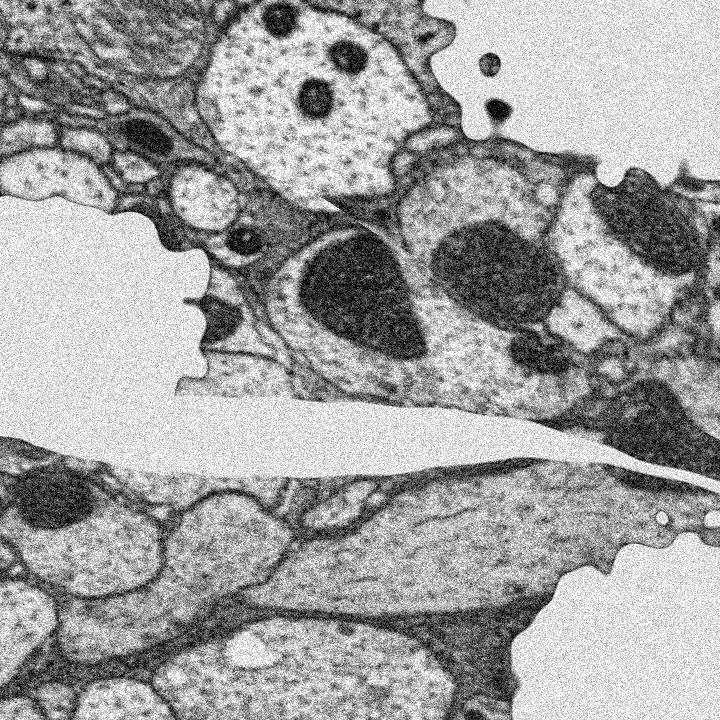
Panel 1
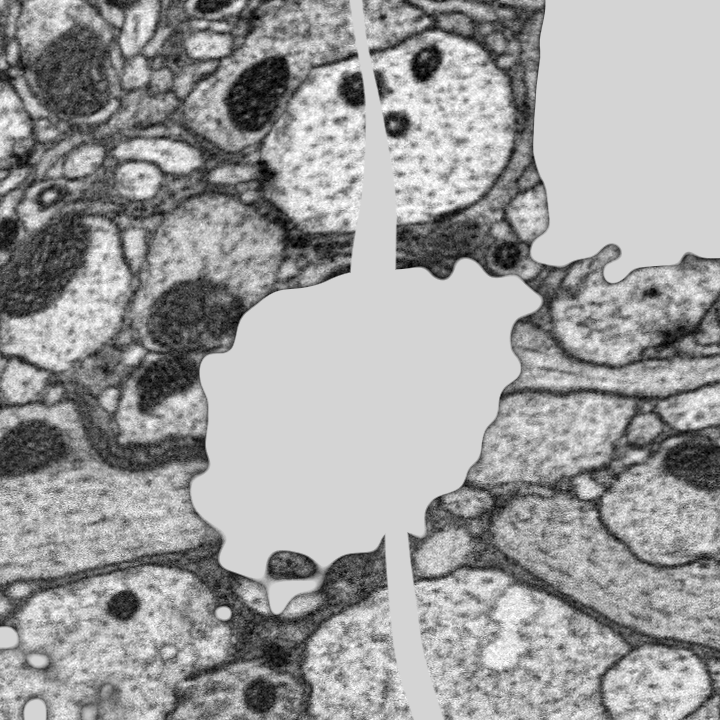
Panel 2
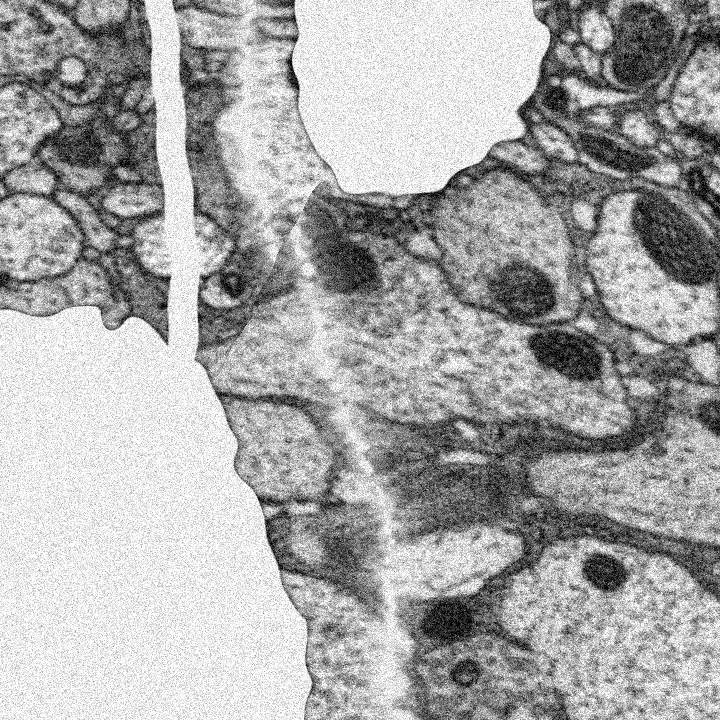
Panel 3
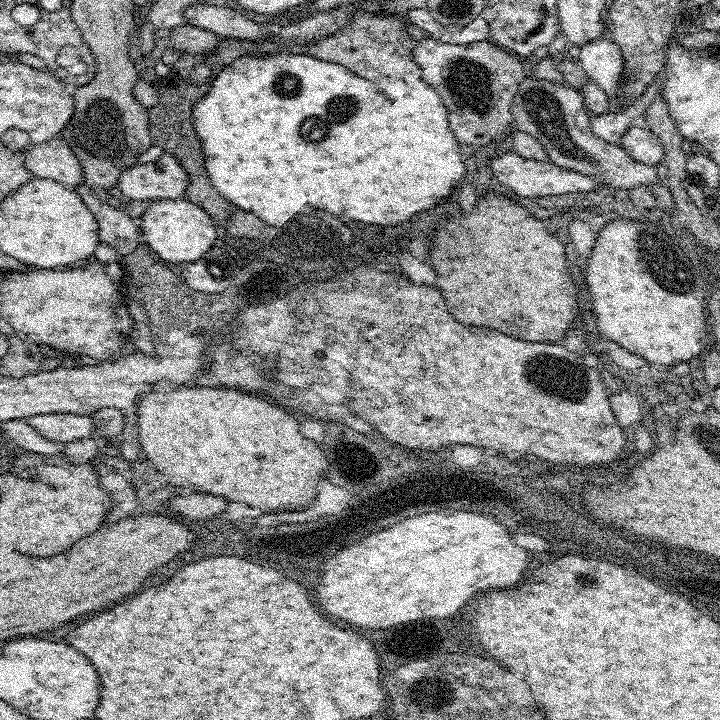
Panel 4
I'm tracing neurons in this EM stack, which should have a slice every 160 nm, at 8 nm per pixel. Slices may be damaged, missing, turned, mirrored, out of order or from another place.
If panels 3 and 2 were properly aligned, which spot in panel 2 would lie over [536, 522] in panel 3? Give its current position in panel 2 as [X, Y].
[202, 552]

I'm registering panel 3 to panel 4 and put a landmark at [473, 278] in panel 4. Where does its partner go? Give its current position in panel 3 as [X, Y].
[479, 264]

